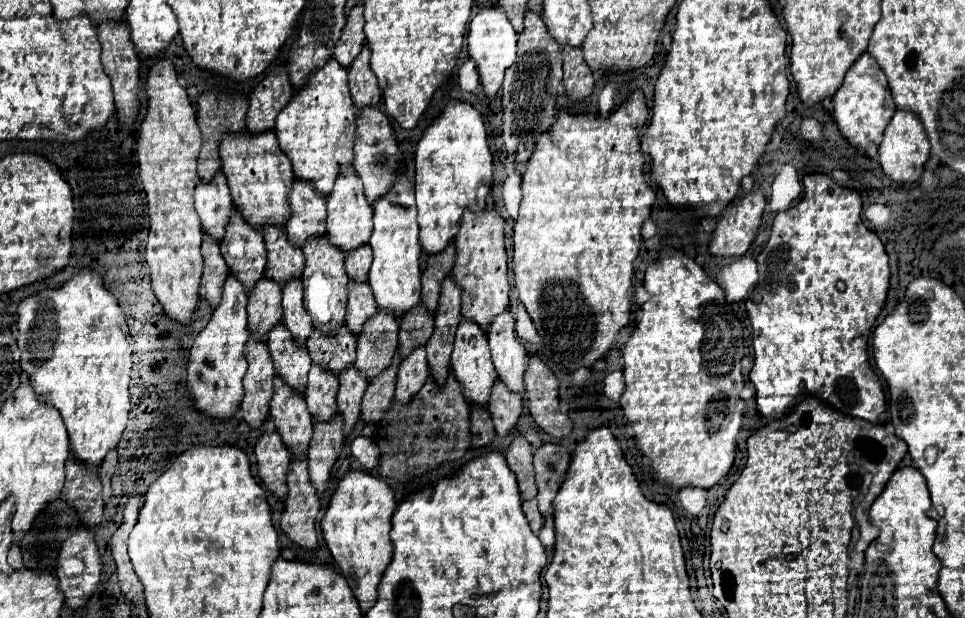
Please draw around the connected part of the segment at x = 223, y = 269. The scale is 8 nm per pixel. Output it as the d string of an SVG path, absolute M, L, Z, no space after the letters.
M203 232L203 246L201 254L205 260L203 266L203 298L209 300L209 304L215 308L221 300L221 286L229 274L229 268L219 252L219 242L211 238L211 234Z

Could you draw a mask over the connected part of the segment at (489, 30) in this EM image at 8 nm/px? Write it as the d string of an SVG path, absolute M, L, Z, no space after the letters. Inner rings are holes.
M499 4L479 8L479 12L475 14L475 18L469 24L467 48L469 48L469 56L477 64L485 94L489 98L493 98L501 88L505 68L509 68L517 56L517 32L513 30L511 20L507 20L507 12L503 12L503 8Z

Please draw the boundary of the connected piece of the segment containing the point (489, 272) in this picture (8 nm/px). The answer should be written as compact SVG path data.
M497 206L467 212L461 218L459 232L455 236L457 260L453 266L453 278L461 288L461 316L477 322L483 330L487 324L499 314L509 308L509 280L507 280L507 252L503 244L503 228L505 220L501 218Z

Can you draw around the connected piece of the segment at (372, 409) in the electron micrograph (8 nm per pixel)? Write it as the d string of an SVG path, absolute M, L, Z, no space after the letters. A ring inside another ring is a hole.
M399 350L395 352L395 360L387 370L383 370L375 380L369 380L369 388L363 396L363 406L361 406L361 416L365 422L377 424L381 420L381 414L391 406L393 394L395 394L395 378L397 378L397 368L399 368L401 356Z

